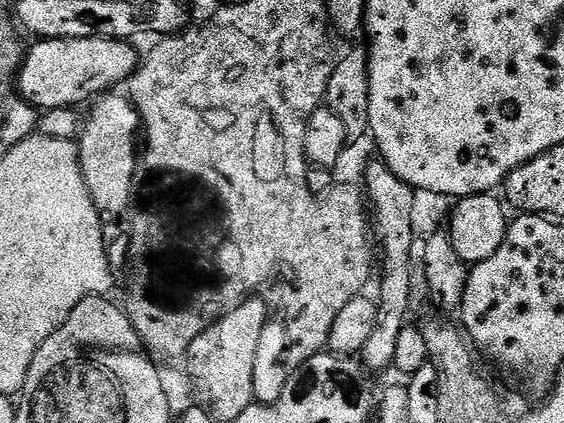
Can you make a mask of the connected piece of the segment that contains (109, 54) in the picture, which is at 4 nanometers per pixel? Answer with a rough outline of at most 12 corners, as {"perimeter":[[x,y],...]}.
{"perimeter":[[44,38],[16,86],[42,112],[89,103],[140,65],[116,38]]}

